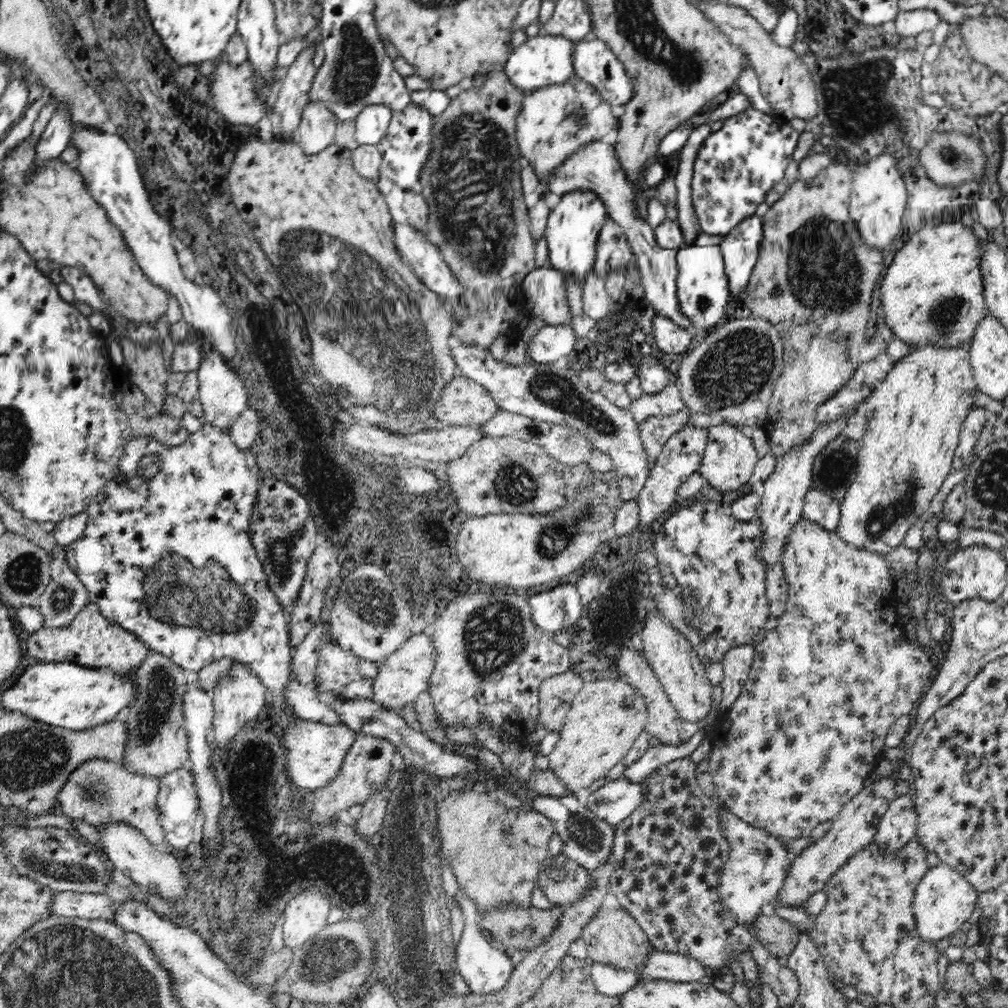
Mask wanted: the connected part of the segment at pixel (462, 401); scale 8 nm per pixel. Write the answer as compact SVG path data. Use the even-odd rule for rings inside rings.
M462 373L455 375L454 380L447 384L445 392L442 394L442 400L438 400L438 404L434 404L435 418L448 425L482 425L484 422L492 420L498 414L498 410L501 408L489 391Z

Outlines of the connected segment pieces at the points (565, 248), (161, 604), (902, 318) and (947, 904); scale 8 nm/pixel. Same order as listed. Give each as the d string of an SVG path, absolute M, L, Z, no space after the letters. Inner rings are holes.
M570 192L563 195L559 204L548 213L544 239L548 245L548 265L561 272L563 276L571 276L579 286L586 284L588 274L594 269L597 258L598 234L607 221L608 216L602 201L593 192Z
M205 423L200 430L190 433L186 442L177 447L166 447L154 437L134 435L123 448L115 476L106 483L101 494L85 509L87 514L85 534L81 536L79 542L69 544L65 548L65 553L68 564L86 586L90 601L99 605L102 615L106 616L108 620L126 631L134 633L144 644L147 644L152 652L166 657L184 671L200 672L204 666L224 657L249 668L266 687L269 705L273 708L276 716L284 721L284 729L288 731L299 720L298 716L294 715L294 709L286 697L288 684L290 684L293 657L293 651L288 647L288 616L279 604L277 595L269 587L264 563L260 561L254 543L252 543L252 537L250 537L250 522L252 522L252 512L256 506L260 481L260 472L252 451L238 447L229 432L222 432L219 428L210 426L208 423ZM147 454L158 455L160 463L158 473L146 479L138 475L138 464Z
M959 217L953 221L926 226L913 234L894 257L882 282L883 303L880 311L885 313L887 325L896 336L910 347L924 343L959 345L970 342L978 324L986 316L987 306L982 281L983 242L974 228L967 226Z
M940 863L931 867L918 884L912 900L916 927L920 935L926 941L937 942L940 938L950 936L955 930L960 929L960 926L972 916L972 910L979 901L979 893L962 873L948 864Z

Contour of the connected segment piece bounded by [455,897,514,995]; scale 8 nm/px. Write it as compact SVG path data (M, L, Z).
M463 897L462 909L465 927L455 948L458 974L465 980L472 994L485 995L501 991L514 968L509 953L485 938L480 926L482 913L476 910L475 904L469 898Z

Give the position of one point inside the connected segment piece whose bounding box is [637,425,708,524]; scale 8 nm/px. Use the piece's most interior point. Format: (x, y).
(682, 455)

